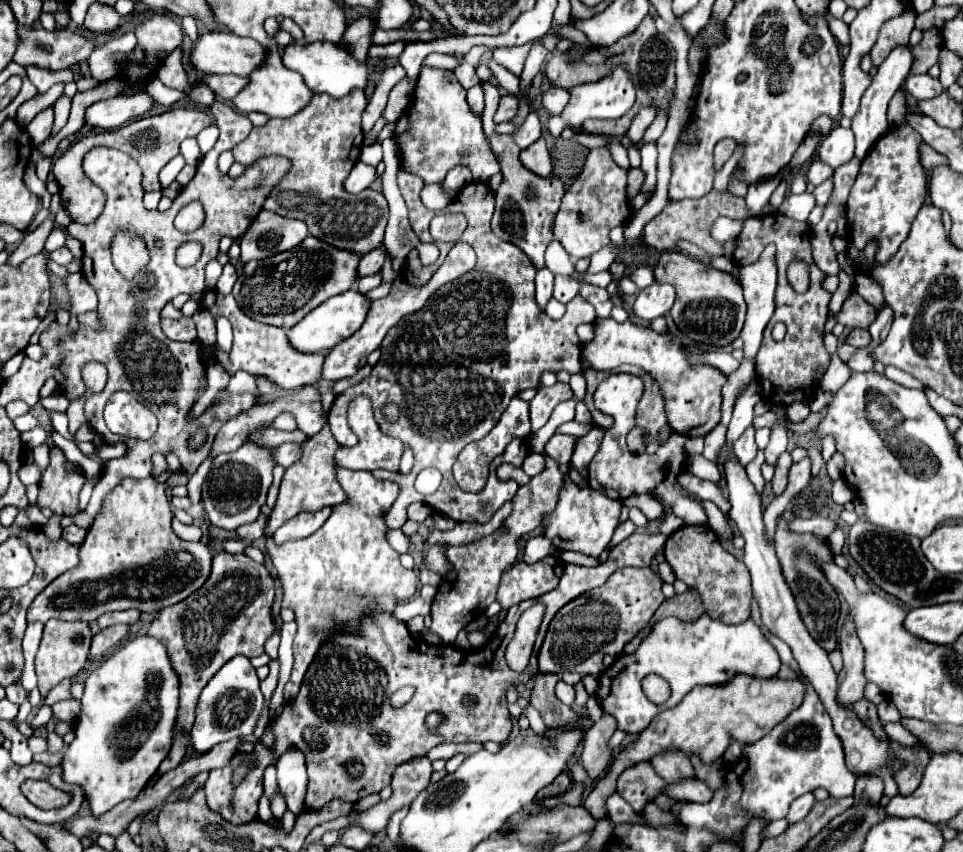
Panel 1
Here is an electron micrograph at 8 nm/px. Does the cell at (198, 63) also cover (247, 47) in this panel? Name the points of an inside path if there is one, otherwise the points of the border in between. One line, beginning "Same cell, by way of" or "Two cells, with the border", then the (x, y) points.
Same cell, by way of (234, 50)

